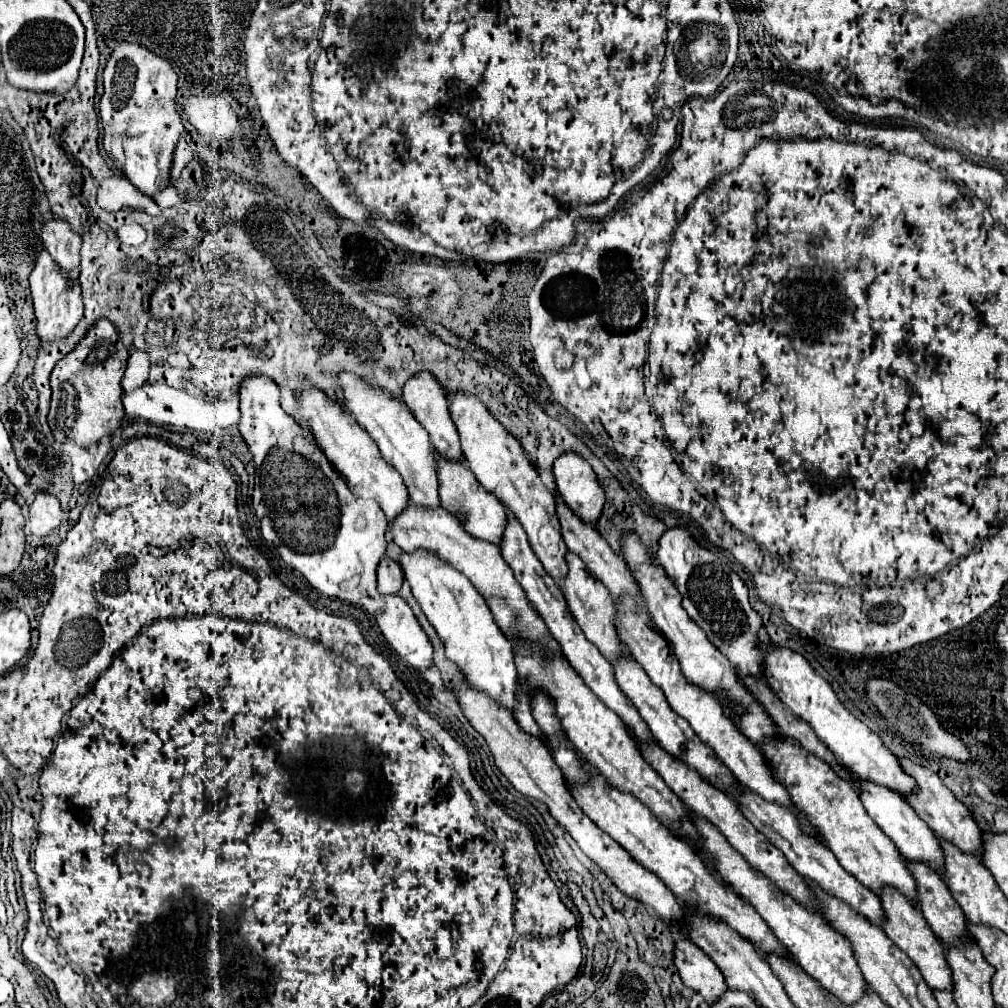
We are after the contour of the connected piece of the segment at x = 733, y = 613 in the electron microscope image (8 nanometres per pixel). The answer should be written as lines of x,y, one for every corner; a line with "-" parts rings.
685,527
667,529
659,539
657,561
683,597
683,609
707,633
709,641
731,661
743,675
761,677
763,653
757,649
757,631
763,627
761,617
749,605
747,585
719,555
701,547

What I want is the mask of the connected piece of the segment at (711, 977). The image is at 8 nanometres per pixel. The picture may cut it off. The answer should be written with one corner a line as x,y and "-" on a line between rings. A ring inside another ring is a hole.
675,939
673,955
681,981
693,991
701,993
709,1005
727,991
717,965
713,965
713,961
709,961
709,957
705,957
697,945
687,939

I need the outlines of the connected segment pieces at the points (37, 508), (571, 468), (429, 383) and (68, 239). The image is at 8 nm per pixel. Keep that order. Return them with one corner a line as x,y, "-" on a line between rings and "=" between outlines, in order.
39,491
37,499
33,501
31,509
29,509
29,527
31,533
45,537
49,535
53,529
57,529
61,525
61,505
57,501
57,497
=
567,451
553,463
553,475
557,491
569,509
577,513
581,521
595,525
601,515
605,495
593,467
577,453
=
421,371
415,373
403,387
403,401
409,405
409,409
413,409
417,421
421,421
421,425
425,425
425,431
429,433
433,447
437,449
437,453
441,453
443,457
453,461
465,461
463,453
461,453
461,445
459,445
459,435
457,429
453,425
453,421
449,419
449,409
447,409
447,393
441,387
441,383
437,381
437,377
433,377
433,373
429,371
=
51,217
41,225
41,239
53,259
65,269
75,271
79,267
79,249
81,235
73,231
73,227
59,217

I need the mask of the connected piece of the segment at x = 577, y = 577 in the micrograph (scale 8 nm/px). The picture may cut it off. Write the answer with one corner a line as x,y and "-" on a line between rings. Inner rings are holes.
567,551
565,561
569,565
569,573
563,577
563,581
559,583
559,589
567,601
567,609
573,615
573,619
577,621
577,625
581,627
581,631
585,633
585,637
597,645
597,649
603,653
603,657
607,661
615,661
619,657
619,653
623,651
623,645
619,643
617,631
613,627
613,617
615,617
615,607
613,607
613,599
611,593
605,589
605,585
601,585
601,581
597,581
597,577
593,577
593,573
587,571
585,563
571,551

